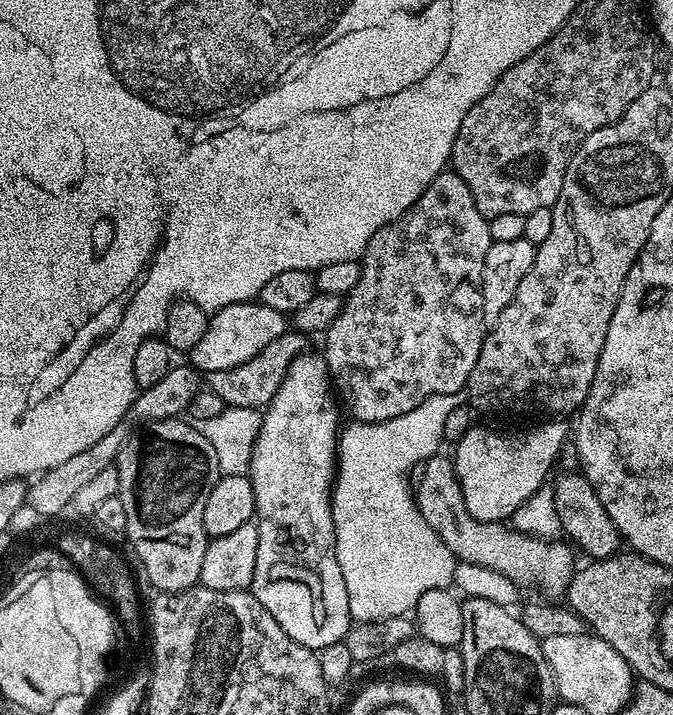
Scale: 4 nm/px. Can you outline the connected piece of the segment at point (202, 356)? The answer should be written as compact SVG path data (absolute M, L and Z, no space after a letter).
M231 304L225 308L217 308L211 313L206 334L202 334L198 346L194 346L190 353L191 367L204 374L225 372L230 368L237 368L254 359L266 346L275 344L286 331L285 313L279 307L268 304Z

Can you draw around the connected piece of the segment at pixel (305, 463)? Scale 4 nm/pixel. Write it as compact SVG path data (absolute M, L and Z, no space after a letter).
M305 350L294 357L282 378L282 386L278 386L274 398L263 409L260 433L252 447L252 460L246 473L254 490L254 523L258 530L258 562L254 562L250 591L262 606L266 606L274 622L294 638L294 642L313 650L343 641L353 623L348 609L346 582L336 557L336 531L332 517L332 489L338 475L335 403L323 355L316 353L315 356L312 350Z

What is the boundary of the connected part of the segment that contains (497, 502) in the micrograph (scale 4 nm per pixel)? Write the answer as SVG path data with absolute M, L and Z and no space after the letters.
M552 418L540 422L537 428L528 428L525 432L495 432L492 428L474 426L461 439L455 441L456 480L460 483L460 493L468 513L483 524L499 524L507 521L518 511L537 490L545 487L548 471L560 459L562 446L569 439L570 428L563 424L563 419Z

